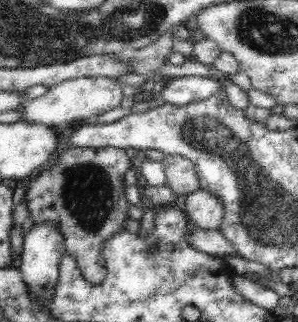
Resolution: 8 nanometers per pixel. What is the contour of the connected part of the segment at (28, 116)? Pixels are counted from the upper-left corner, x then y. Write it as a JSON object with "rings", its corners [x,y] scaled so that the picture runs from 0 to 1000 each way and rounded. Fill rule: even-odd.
{"rings":[[[268,239],[225,248],[171,267],[134,301],[91,307],[57,339],[70,351],[64,379],[91,385],[144,385],[158,394],[188,394],[228,376],[292,370],[309,357],[339,357],[383,332],[399,332],[413,314],[413,264],[383,242]]]}

